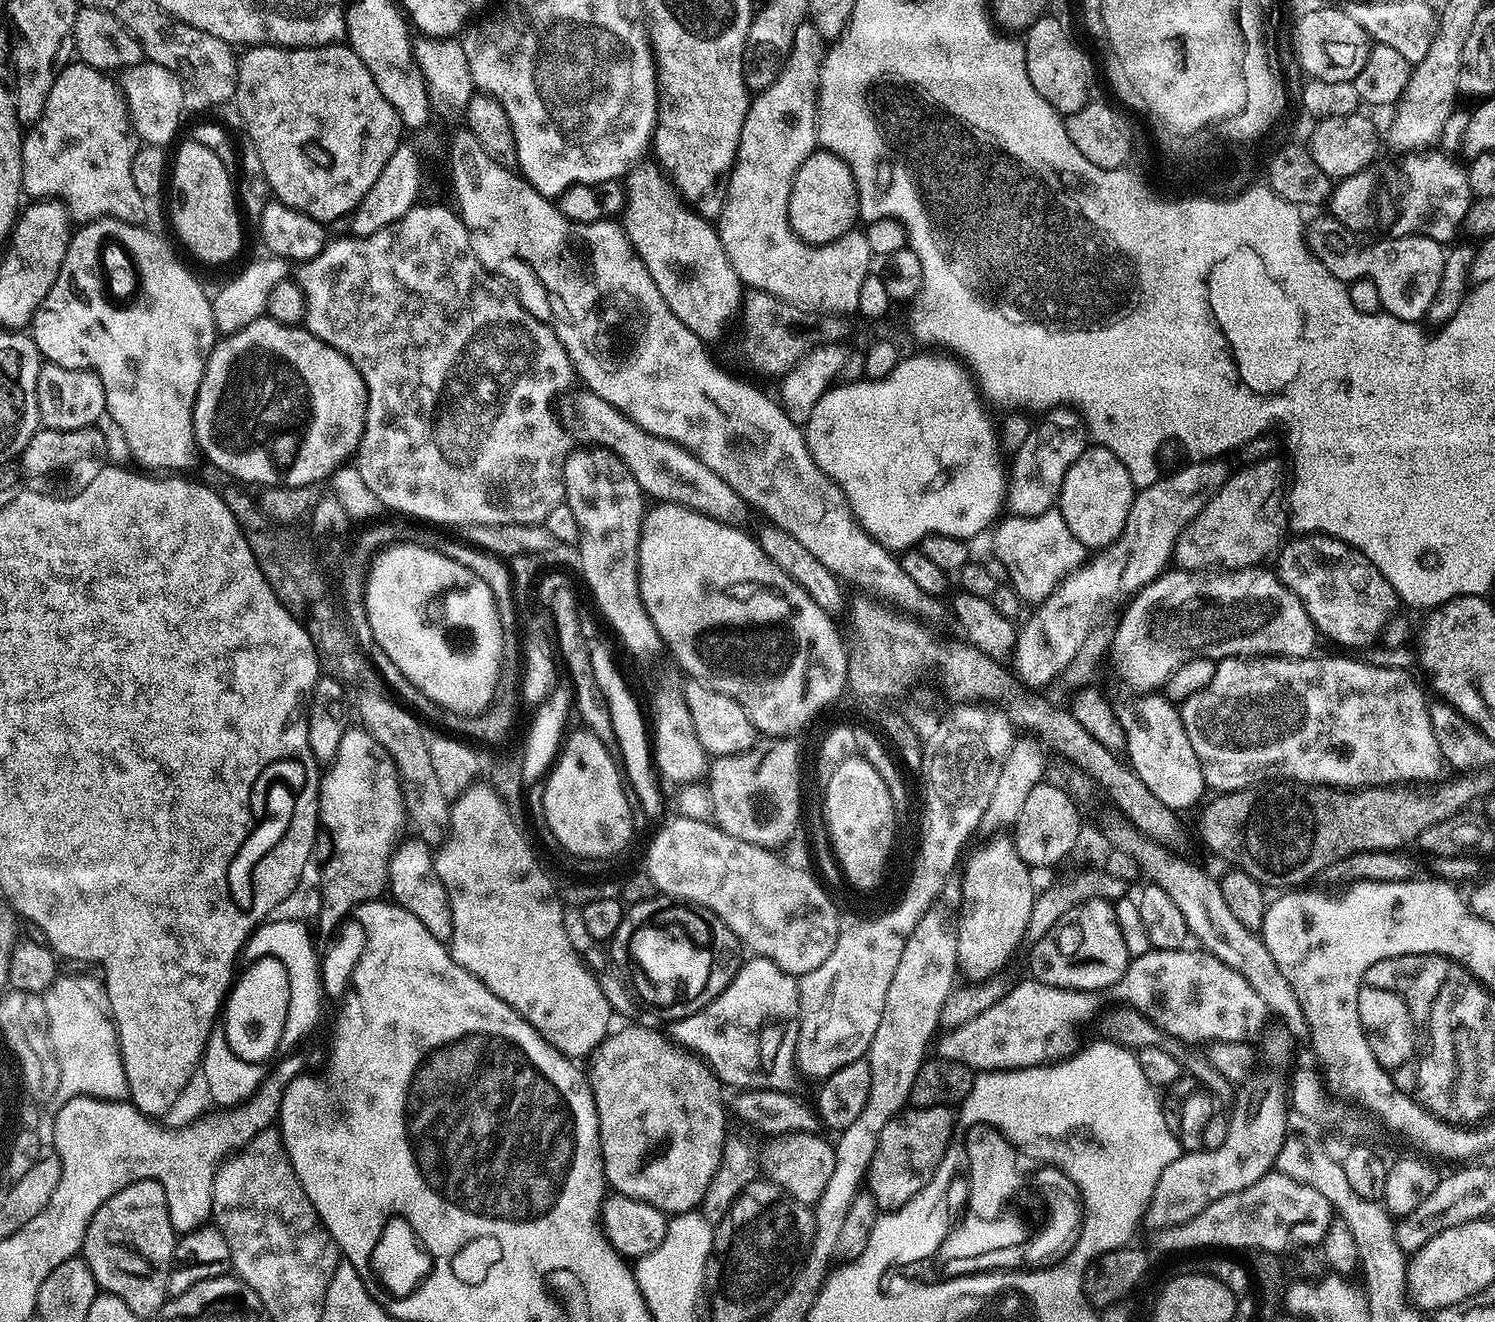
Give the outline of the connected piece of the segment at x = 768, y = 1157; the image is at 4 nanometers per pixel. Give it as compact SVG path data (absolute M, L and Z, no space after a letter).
M785 1132L783 1136L771 1137L768 1142L758 1152L758 1164L763 1175L765 1172L777 1184L777 1189L793 1196L798 1203L815 1205L834 1170L833 1141L823 1140L816 1132Z

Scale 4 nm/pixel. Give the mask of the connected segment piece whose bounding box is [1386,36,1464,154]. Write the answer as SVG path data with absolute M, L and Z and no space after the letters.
M1440 40L1440 44L1432 44L1426 58L1412 69L1412 77L1408 88L1399 101L1400 109L1388 128L1386 144L1397 148L1400 154L1412 154L1417 150L1428 150L1444 132L1444 123L1452 116L1452 107L1458 97L1460 82L1460 55L1464 48L1456 48L1456 40Z

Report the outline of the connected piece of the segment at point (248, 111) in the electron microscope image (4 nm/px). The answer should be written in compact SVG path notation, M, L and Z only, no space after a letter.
M347 43L318 48L252 46L238 60L234 101L247 124L246 136L258 148L272 195L277 201L321 222L351 217L362 198L378 182L390 154L406 132L400 114L382 94L374 74Z

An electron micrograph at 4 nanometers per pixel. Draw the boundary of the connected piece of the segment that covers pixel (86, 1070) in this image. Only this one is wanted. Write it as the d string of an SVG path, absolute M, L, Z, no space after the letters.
M57 975L42 997L48 1016L52 1016L52 1040L56 1040L56 1052L60 1052L60 1068L64 1068L64 1076L60 1076L60 1100L64 1100L64 1096L74 1098L72 1092L77 1096L93 1096L96 1100L124 1100L128 1096L124 1056L120 1053L120 1038L111 1015L103 1007L100 1009L92 1001L91 994L80 988L72 976Z

